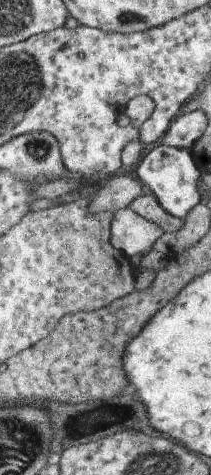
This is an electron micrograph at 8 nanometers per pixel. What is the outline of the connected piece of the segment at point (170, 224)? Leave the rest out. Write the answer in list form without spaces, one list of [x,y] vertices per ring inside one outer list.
[[[141,193],[128,204],[128,207],[142,219],[158,226],[165,235],[176,233],[184,223],[183,220],[173,218],[170,214],[167,214],[161,206],[159,206],[153,193]]]

